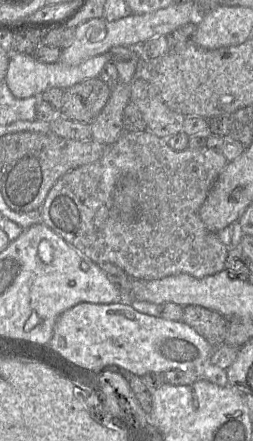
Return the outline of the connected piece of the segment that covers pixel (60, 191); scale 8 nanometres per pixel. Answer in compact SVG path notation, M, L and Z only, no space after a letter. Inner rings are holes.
M150 131L124 132L97 161L64 174L52 186L41 207L42 223L94 263L111 263L138 280L176 274L202 278L225 269L229 247L207 229L199 210L228 161L207 146L175 151Z

